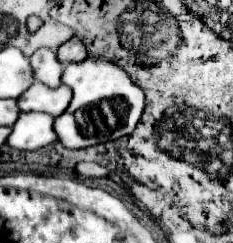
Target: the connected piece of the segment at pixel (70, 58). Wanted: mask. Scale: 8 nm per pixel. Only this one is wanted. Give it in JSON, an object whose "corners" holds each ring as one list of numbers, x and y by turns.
{"corners":[[71,38,67,40,63,46,59,46,57,50,57,60,61,64,71,64,71,62,81,62,87,58,87,52,83,52,83,44,79,44,79,40]]}

